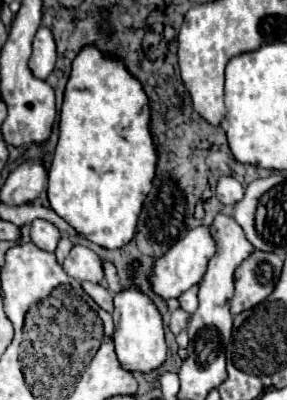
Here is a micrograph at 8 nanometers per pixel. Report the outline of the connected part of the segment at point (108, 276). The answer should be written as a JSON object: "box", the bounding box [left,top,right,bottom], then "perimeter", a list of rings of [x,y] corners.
{"box":[100,257,122,295],"perimeter":[[[100,257],[100,261],[102,261],[104,279],[106,279],[106,283],[108,283],[108,289],[116,295],[118,291],[122,291],[122,283],[120,283],[120,277],[118,277],[118,273],[116,273],[116,265],[114,265],[112,261],[104,259],[104,257]]]}

